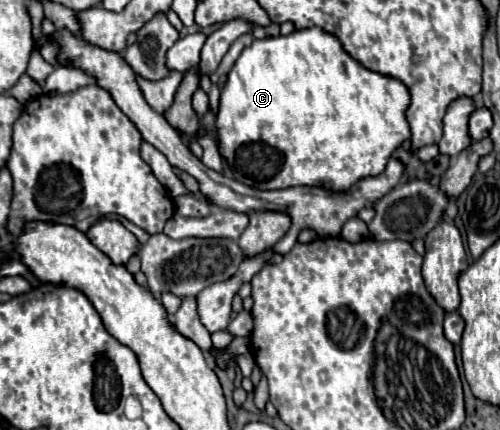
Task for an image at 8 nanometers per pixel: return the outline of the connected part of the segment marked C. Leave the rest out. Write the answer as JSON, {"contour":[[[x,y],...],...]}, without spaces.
{"contour":[[[318,26],[306,28],[306,30],[294,30],[288,36],[254,40],[252,46],[244,48],[238,60],[234,62],[232,70],[228,72],[228,80],[220,92],[222,92],[220,112],[216,116],[218,134],[220,134],[220,154],[226,156],[226,160],[230,162],[230,168],[234,170],[234,178],[238,182],[260,188],[260,190],[280,190],[280,188],[292,188],[292,186],[320,186],[324,190],[348,190],[348,186],[354,186],[360,178],[382,174],[392,152],[404,140],[410,138],[408,120],[404,118],[410,106],[410,90],[398,78],[384,78],[384,74],[376,74],[374,70],[364,70],[364,66],[360,66],[360,62],[356,62],[344,50],[344,46],[340,46],[340,38],[336,38],[334,34],[328,34],[326,30],[320,30]]]}

